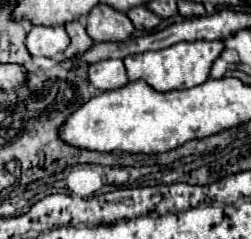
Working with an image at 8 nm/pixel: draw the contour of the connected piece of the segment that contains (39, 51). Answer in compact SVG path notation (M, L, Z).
M33 25L25 45L33 57L57 57L69 47L69 35L63 25Z

